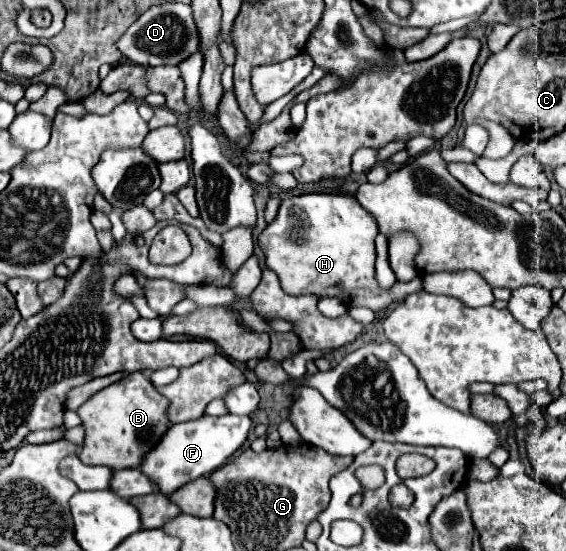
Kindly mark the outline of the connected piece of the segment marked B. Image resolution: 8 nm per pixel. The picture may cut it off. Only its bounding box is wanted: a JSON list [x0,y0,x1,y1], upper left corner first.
[77,373,169,469]

